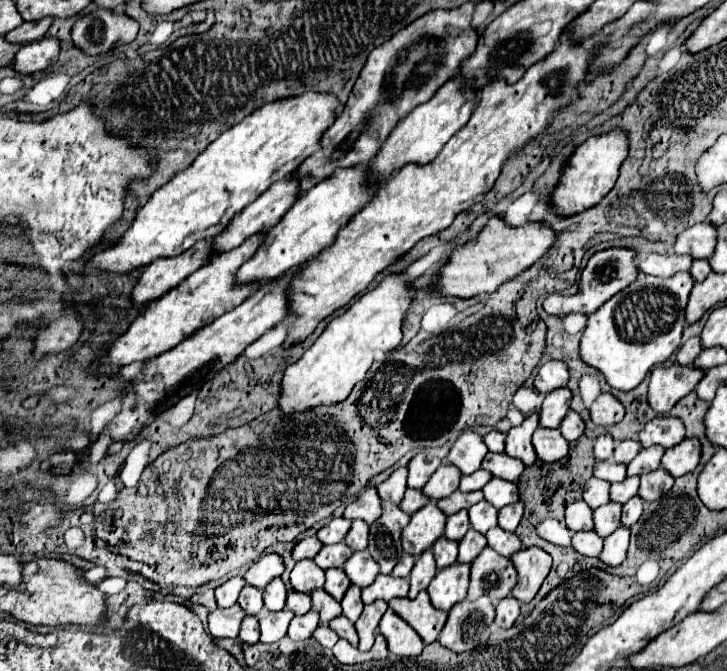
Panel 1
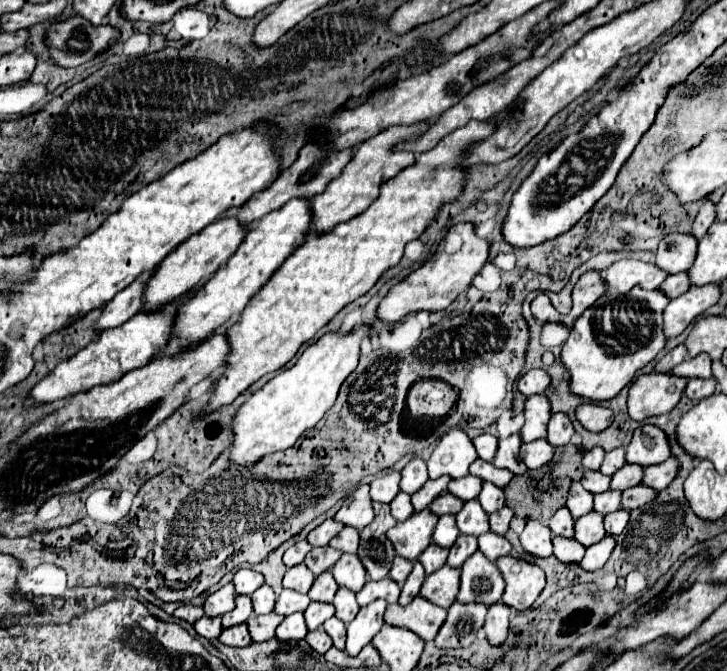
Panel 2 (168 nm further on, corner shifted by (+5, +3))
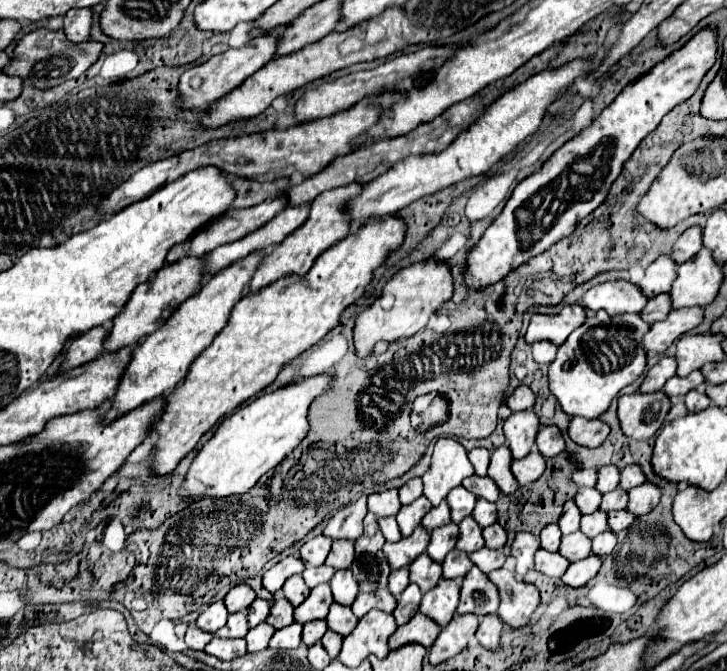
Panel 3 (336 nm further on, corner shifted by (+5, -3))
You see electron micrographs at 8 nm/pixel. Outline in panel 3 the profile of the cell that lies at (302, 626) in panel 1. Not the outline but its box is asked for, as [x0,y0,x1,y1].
[270,623,302,649]

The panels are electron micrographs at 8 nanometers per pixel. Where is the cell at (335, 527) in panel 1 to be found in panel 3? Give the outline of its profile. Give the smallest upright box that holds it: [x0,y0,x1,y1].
[300,537,332,567]

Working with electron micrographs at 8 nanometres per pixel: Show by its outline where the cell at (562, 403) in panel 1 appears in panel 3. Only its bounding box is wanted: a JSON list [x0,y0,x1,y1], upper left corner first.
[504,411,540,459]

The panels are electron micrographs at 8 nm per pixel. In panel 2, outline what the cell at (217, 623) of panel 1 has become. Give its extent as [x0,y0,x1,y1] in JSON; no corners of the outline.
[194,617,222,639]

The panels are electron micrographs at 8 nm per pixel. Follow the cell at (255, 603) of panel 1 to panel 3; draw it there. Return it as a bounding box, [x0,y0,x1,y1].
[214,611,250,639]

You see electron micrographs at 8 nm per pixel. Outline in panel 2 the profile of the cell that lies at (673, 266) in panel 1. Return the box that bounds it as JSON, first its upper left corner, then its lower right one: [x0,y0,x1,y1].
[604,259,668,295]

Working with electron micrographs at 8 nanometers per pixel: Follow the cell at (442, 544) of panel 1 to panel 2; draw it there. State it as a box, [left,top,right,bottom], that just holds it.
[418,543,448,575]

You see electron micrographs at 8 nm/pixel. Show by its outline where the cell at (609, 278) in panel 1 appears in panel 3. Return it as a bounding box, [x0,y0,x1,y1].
[524,305,586,347]

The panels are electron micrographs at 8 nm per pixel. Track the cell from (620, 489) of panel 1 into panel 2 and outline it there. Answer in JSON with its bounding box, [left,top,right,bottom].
[594,489,622,515]

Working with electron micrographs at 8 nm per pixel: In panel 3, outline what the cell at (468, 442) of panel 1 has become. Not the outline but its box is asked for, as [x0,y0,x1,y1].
[422,439,474,507]

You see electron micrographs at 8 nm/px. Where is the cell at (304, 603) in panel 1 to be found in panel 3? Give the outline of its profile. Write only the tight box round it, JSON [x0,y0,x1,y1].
[266,597,294,629]

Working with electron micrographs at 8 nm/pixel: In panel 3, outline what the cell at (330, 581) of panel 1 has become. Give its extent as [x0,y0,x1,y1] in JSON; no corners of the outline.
[294,585,334,623]

